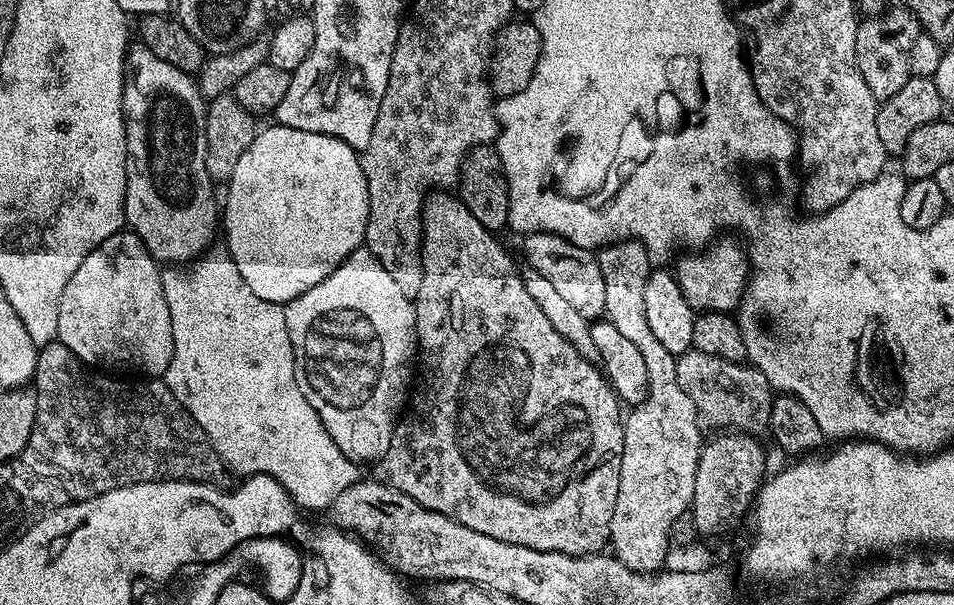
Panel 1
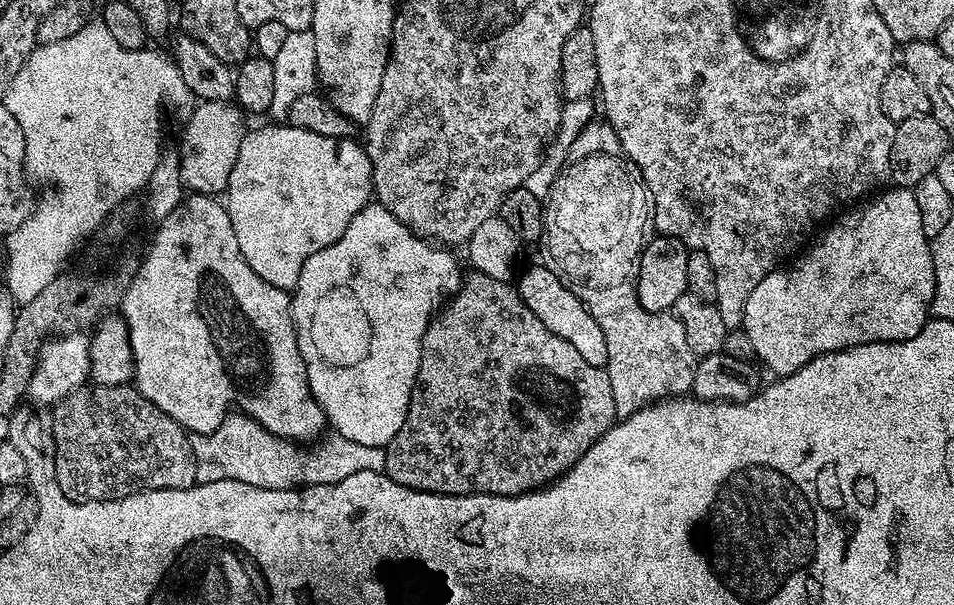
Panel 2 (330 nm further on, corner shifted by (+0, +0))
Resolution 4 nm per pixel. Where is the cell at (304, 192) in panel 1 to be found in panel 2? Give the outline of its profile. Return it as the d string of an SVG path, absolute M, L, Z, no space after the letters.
M276 122L271 126L273 128L256 128L253 132L251 129L245 135L241 149L238 150L237 161L234 162L234 168L230 171L228 189L226 191L226 198L228 198L228 200L226 199L226 207L230 214L230 226L234 226L234 234L238 238L238 250L242 250L242 258L246 258L250 270L254 270L254 274L258 274L258 278L262 278L262 282L270 282L270 286L292 290L296 287L300 267L304 265L306 258L310 258L314 254L318 254L318 250L326 250L326 246L338 242L338 238L342 238L342 234L346 234L346 226L350 226L354 214L361 212L364 205L369 203L370 197L374 192L372 167L370 166L370 158L367 151L361 145L359 148L354 142L355 139L323 137L322 134L312 133L310 130L289 127L284 122Z

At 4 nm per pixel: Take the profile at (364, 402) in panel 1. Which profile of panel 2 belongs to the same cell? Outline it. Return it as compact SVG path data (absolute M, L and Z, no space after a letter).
M369 202L364 205L361 212L354 214L350 226L346 226L346 234L342 234L342 238L338 238L338 242L326 246L326 250L318 250L318 254L306 258L306 262L300 267L298 282L291 293L292 321L296 327L298 350L302 354L302 362L306 366L310 390L314 394L318 406L322 406L324 419L335 435L346 438L350 442L358 442L358 446L384 448L392 441L394 434L398 434L398 430L402 430L402 422L406 422L406 410L410 406L410 398L416 385L416 375L422 354L422 338L441 303L440 296L451 297L462 287L460 264L452 252L455 251L431 240L425 240L423 236L417 236L402 222L398 222L398 218L394 218L394 214L390 214L390 210L383 208L379 202Z

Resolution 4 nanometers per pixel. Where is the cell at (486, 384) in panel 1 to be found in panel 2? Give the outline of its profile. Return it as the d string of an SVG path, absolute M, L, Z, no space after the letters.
M473 271L471 275L469 280L467 277L463 281L460 291L433 315L428 324L422 338L420 365L410 406L406 410L406 422L402 422L402 430L398 430L398 434L394 434L392 441L384 448L386 466L383 473L394 482L419 492L433 492L443 496L521 496L527 492L535 492L537 488L545 488L547 484L552 484L558 477L569 472L574 462L578 462L578 458L582 458L582 454L586 454L586 450L590 450L590 446L594 446L594 442L598 442L598 438L602 438L602 434L606 434L606 430L617 423L614 390L610 390L607 371L598 366L590 366L590 362L586 362L586 358L582 358L582 354L578 354L578 350L574 350L574 346L570 346L566 338L550 334L550 330L546 330L546 326L538 322L534 310L530 310L530 306L522 302L520 293L509 281L483 276L477 271Z

